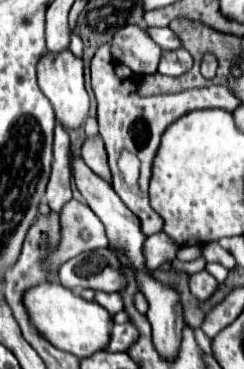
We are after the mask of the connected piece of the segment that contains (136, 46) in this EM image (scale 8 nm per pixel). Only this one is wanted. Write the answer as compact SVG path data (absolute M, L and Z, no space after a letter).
M124 26L112 38L112 58L136 74L154 74L162 48L150 40L146 28Z

